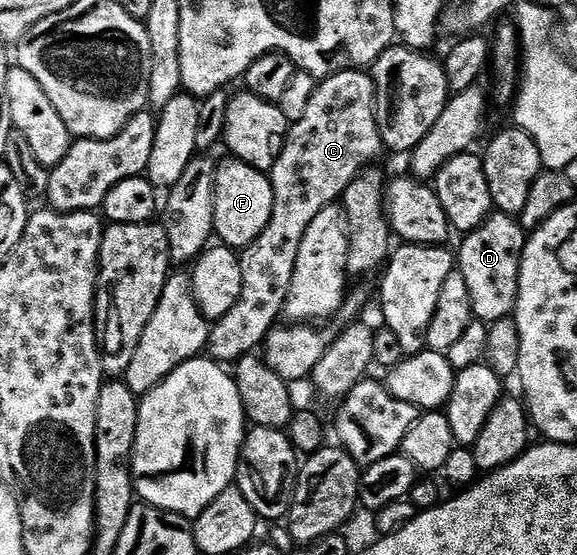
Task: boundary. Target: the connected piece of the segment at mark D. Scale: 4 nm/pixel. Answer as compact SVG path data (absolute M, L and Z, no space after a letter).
M492 215L480 229L466 234L457 249L457 276L466 289L476 322L494 323L510 318L518 285L519 255L525 244L524 234L511 215Z

